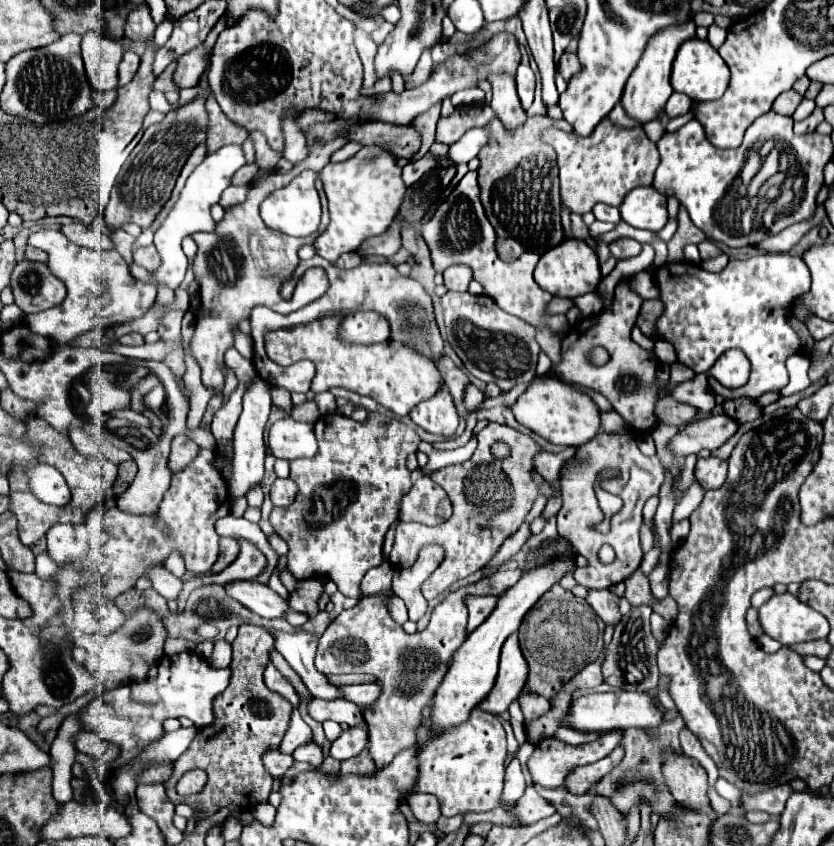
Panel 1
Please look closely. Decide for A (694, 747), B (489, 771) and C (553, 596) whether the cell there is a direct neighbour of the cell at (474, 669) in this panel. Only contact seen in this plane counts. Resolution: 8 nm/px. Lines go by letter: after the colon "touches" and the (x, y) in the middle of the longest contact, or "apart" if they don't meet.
A: apart
B: touches (456, 725)
C: touches (535, 604)

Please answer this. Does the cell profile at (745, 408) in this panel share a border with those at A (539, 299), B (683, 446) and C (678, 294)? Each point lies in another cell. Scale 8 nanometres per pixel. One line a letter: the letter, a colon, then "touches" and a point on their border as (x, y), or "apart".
A: apart
B: touches (731, 417)
C: touches (741, 397)

